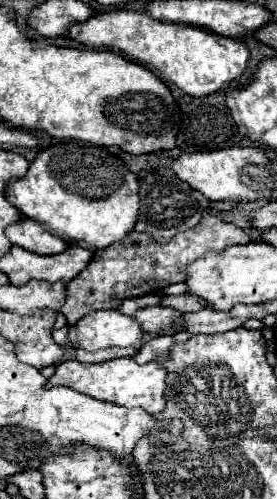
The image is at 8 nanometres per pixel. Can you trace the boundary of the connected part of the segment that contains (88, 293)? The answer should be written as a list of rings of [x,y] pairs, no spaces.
[[[205,213],[203,221],[195,229],[177,233],[171,243],[153,243],[145,233],[129,233],[129,237],[109,245],[107,249],[97,249],[91,263],[67,285],[67,299],[61,313],[67,317],[67,325],[75,325],[81,317],[99,309],[115,309],[127,297],[147,295],[155,289],[161,291],[171,283],[183,281],[183,267],[199,259],[207,251],[219,251],[229,245],[243,245],[251,239],[233,223],[225,223],[219,217]]]

